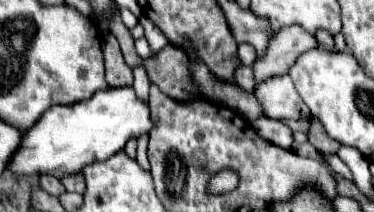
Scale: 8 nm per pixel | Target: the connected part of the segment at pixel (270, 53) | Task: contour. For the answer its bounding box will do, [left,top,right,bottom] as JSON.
[253,26,315,82]

